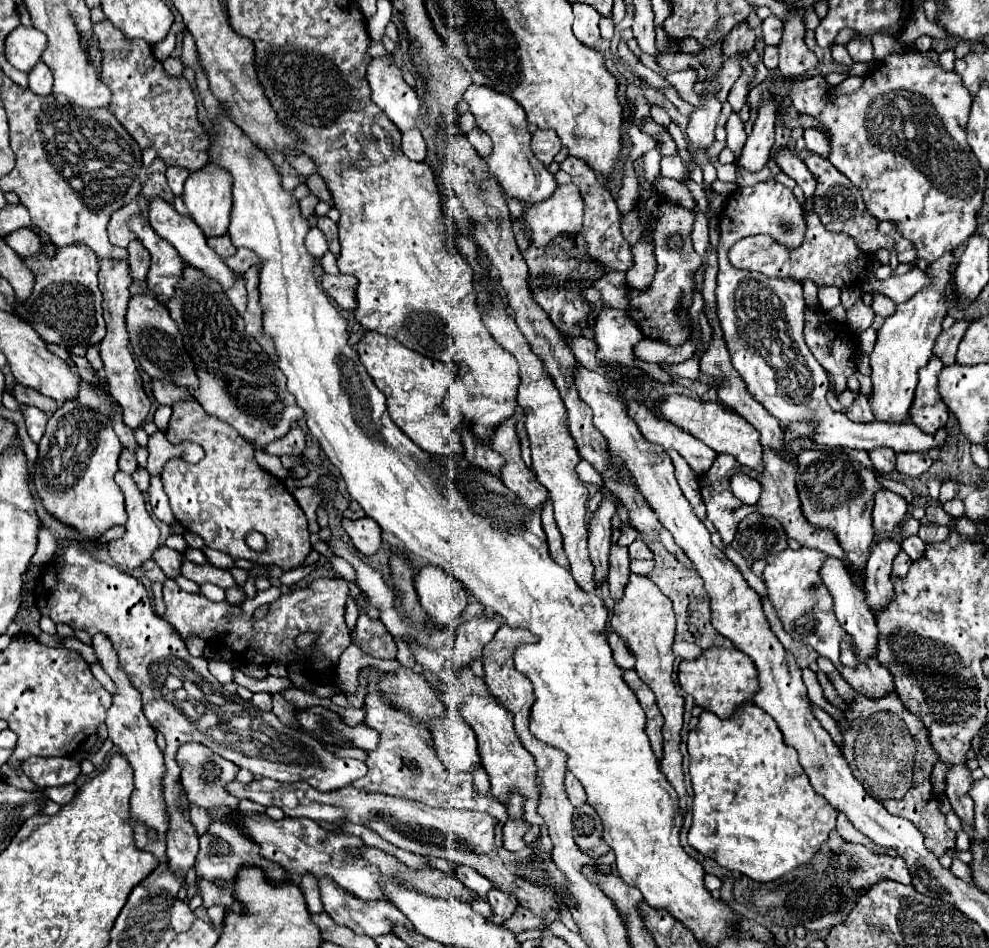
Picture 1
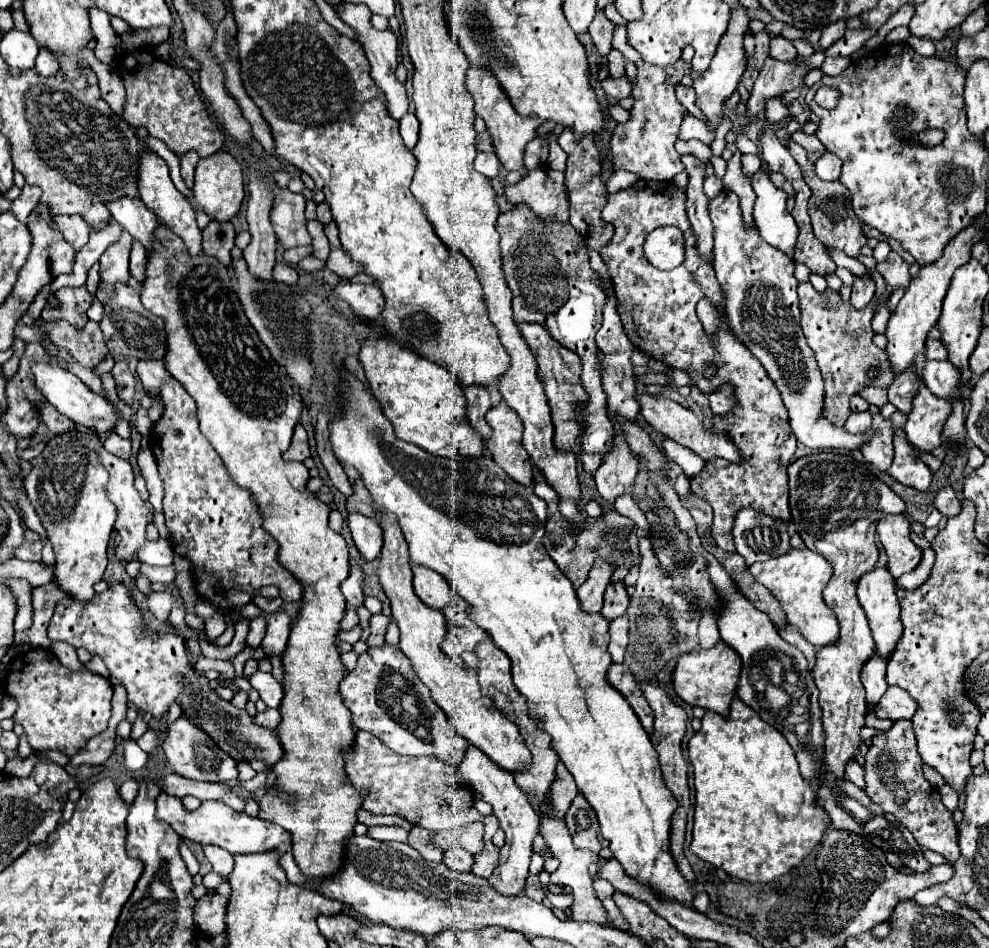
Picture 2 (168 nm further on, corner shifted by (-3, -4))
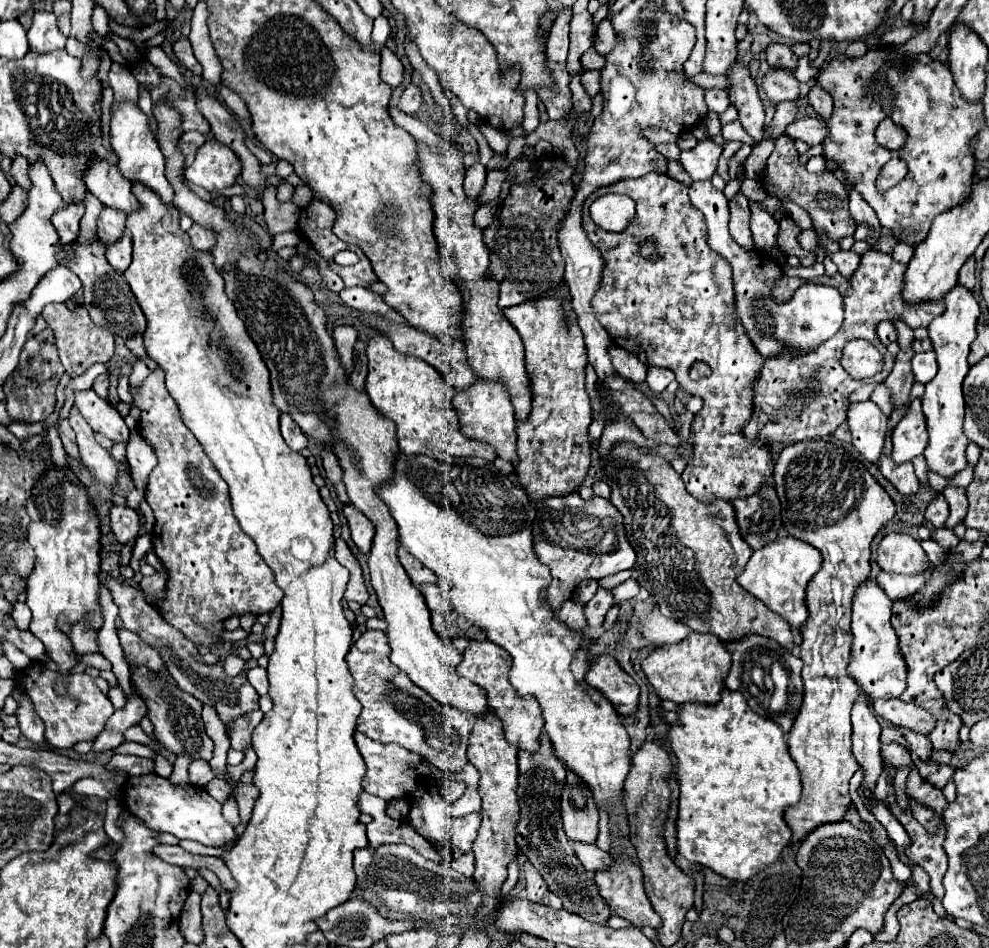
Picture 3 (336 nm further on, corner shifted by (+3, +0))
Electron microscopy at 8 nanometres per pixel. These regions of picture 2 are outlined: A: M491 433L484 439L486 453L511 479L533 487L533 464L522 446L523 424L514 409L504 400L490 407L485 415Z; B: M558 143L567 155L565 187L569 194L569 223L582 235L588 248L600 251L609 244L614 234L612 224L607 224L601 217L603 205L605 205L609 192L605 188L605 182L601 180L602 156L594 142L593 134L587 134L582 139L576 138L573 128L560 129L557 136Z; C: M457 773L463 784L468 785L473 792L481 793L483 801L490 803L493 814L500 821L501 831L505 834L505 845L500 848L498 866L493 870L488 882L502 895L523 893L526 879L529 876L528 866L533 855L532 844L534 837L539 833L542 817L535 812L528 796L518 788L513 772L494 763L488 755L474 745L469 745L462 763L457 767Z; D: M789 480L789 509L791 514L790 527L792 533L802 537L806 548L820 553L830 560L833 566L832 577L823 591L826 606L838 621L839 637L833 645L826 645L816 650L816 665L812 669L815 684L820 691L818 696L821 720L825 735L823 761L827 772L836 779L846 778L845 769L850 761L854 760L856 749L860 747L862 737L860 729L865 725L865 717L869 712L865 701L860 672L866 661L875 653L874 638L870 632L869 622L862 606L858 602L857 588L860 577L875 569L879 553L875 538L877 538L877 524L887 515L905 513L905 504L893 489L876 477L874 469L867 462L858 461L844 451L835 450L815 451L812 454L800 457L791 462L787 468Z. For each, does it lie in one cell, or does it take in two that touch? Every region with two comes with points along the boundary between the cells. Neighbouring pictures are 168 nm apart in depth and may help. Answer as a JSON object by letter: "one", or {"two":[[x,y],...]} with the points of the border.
{"A":"one","B":"one","C":"one","D":"one"}

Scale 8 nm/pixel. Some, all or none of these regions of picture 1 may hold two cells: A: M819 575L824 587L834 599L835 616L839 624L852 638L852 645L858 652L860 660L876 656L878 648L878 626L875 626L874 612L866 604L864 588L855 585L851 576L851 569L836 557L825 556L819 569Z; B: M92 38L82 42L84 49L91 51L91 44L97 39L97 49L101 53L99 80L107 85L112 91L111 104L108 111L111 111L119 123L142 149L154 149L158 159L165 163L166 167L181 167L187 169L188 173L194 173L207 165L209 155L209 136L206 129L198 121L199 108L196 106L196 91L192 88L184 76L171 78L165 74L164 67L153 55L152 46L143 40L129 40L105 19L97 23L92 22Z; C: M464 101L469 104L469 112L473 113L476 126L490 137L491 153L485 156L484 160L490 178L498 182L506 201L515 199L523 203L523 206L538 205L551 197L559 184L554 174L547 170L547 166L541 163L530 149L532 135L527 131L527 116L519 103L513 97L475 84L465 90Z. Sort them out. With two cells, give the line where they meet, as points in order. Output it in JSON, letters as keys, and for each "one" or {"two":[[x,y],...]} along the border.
{"A":"one","B":"one","C":"one"}

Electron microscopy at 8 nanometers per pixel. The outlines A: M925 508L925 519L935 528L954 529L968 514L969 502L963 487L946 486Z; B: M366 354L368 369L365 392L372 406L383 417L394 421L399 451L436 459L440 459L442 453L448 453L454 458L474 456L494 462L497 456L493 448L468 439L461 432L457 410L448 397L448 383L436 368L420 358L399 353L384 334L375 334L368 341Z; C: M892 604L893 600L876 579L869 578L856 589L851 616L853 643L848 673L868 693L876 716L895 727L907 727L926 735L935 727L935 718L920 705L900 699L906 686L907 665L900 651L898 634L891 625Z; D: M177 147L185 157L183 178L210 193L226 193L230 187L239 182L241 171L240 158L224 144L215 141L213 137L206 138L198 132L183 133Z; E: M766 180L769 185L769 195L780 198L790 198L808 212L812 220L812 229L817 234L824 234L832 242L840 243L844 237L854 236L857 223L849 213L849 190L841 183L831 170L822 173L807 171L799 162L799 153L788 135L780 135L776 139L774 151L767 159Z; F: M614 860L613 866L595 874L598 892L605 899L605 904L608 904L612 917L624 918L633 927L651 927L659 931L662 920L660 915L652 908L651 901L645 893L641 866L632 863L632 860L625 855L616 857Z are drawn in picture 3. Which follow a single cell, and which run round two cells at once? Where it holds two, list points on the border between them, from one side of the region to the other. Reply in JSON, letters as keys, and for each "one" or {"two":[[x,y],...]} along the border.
{"A":{"two":[[942,493],[948,506],[945,526]]},"B":"one","C":{"two":[[899,698],[876,697],[871,700]]},"D":{"two":[[207,138],[195,151],[193,161],[185,168]]},"E":"one","F":"one"}

